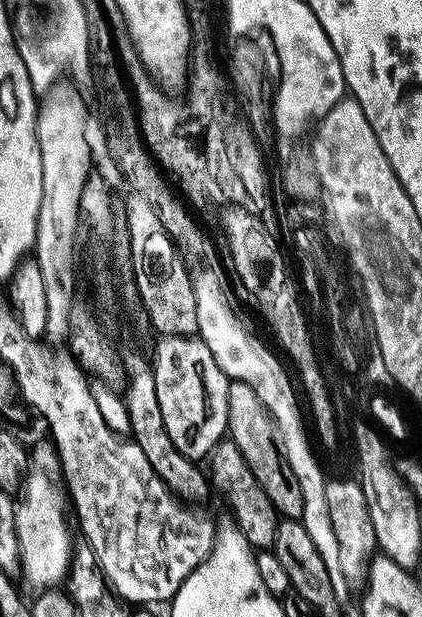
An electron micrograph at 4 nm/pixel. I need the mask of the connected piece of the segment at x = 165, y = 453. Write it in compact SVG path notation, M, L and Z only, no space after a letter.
M146 370L143 375L132 377L128 380L128 386L130 388L124 391L124 400L131 421L129 434L134 443L140 445L144 457L148 457L148 465L152 465L152 469L174 496L190 505L201 504L198 502L206 495L207 476L203 468L202 471L198 468L200 466L195 460L184 457L184 453L172 445L172 437L168 437L168 429L164 429L164 417L160 417L160 401L156 401L153 372Z

